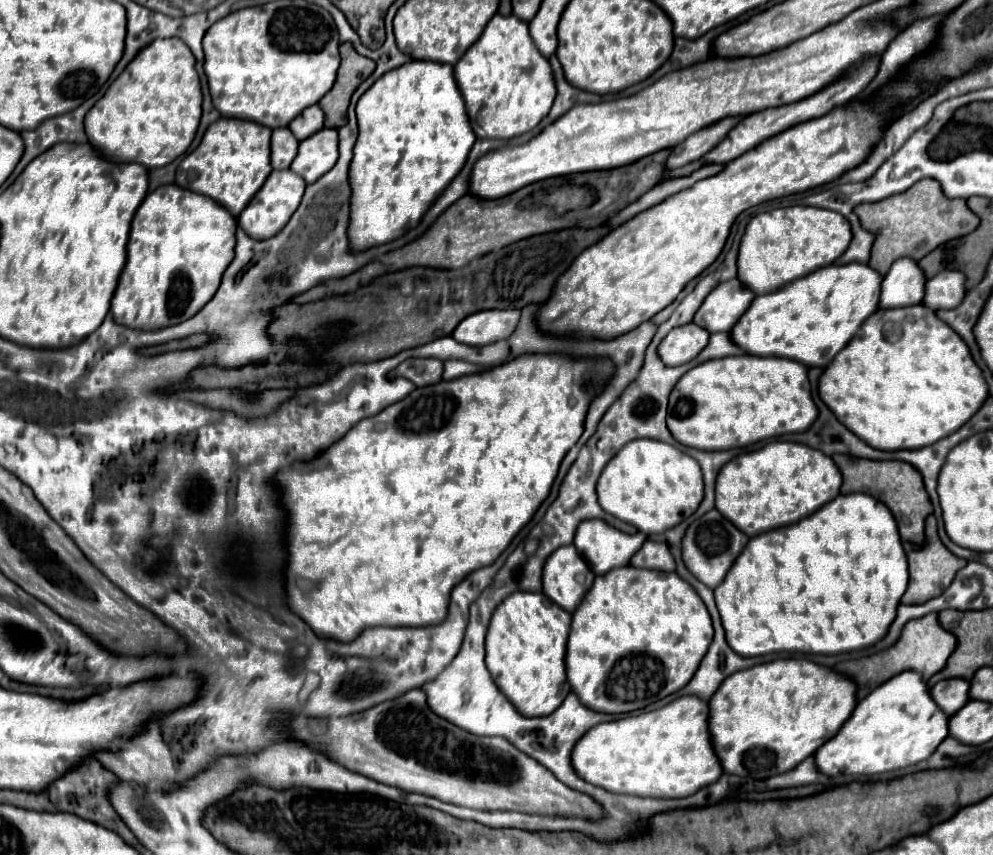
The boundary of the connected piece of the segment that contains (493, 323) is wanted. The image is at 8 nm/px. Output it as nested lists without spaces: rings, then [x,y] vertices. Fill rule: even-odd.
[[[481,310],[467,316],[451,334],[469,346],[493,344],[507,338],[519,322],[519,310]]]

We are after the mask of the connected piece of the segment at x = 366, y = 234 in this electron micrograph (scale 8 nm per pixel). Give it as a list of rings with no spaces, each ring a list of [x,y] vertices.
[[[411,60],[383,74],[357,102],[359,138],[349,168],[353,250],[403,236],[463,168],[477,136],[469,124],[453,66]]]

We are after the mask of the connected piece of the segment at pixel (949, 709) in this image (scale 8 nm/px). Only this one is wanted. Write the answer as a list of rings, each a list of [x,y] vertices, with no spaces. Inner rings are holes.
[[[963,678],[941,680],[931,688],[931,696],[945,714],[953,716],[969,702],[969,682]]]

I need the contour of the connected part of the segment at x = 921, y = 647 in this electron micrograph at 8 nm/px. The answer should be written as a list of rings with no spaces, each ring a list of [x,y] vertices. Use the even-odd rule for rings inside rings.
[[[933,612],[933,614],[927,614],[925,618],[909,620],[901,632],[901,638],[891,648],[875,652],[869,658],[839,662],[839,664],[835,664],[835,670],[857,682],[857,696],[859,696],[859,700],[863,700],[873,688],[877,688],[879,684],[887,682],[889,678],[893,678],[895,674],[903,672],[903,670],[917,670],[923,674],[925,680],[931,678],[935,672],[939,672],[945,666],[945,662],[951,656],[951,652],[955,650],[955,646],[957,646],[957,638],[939,624],[937,612]]]

